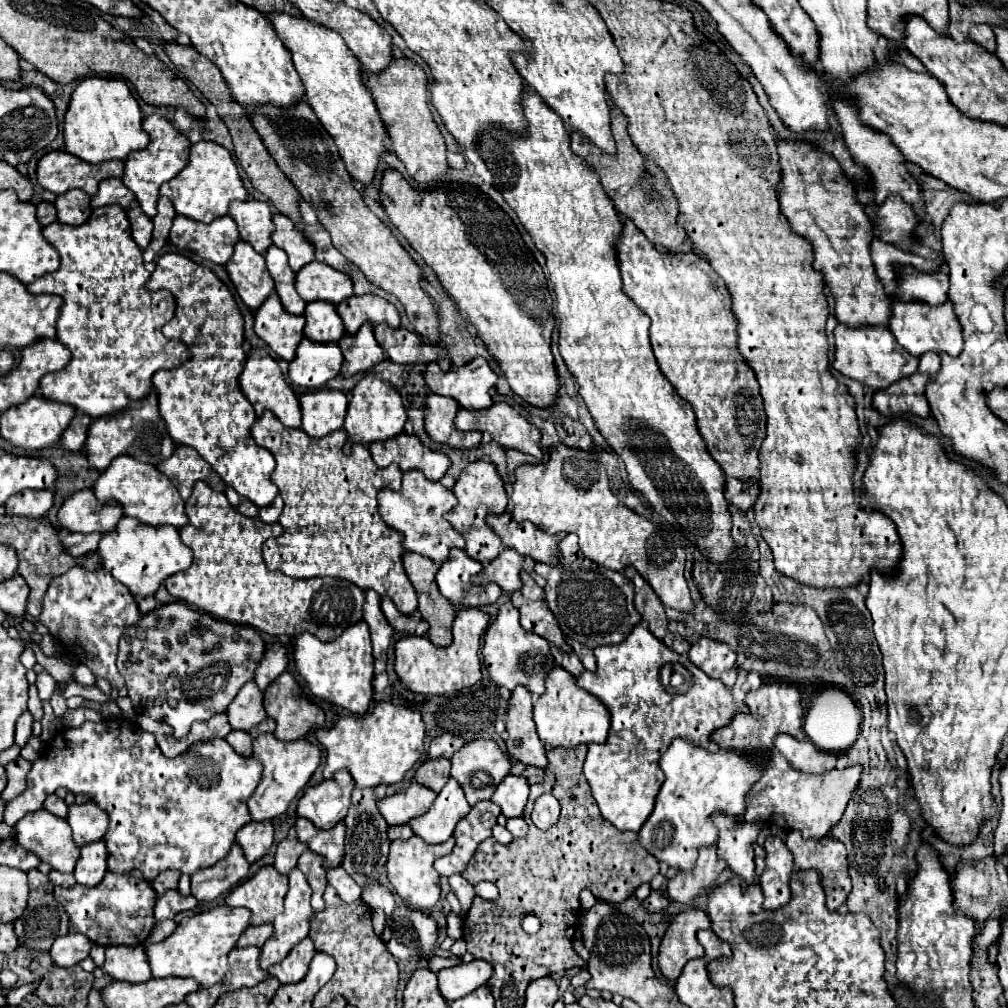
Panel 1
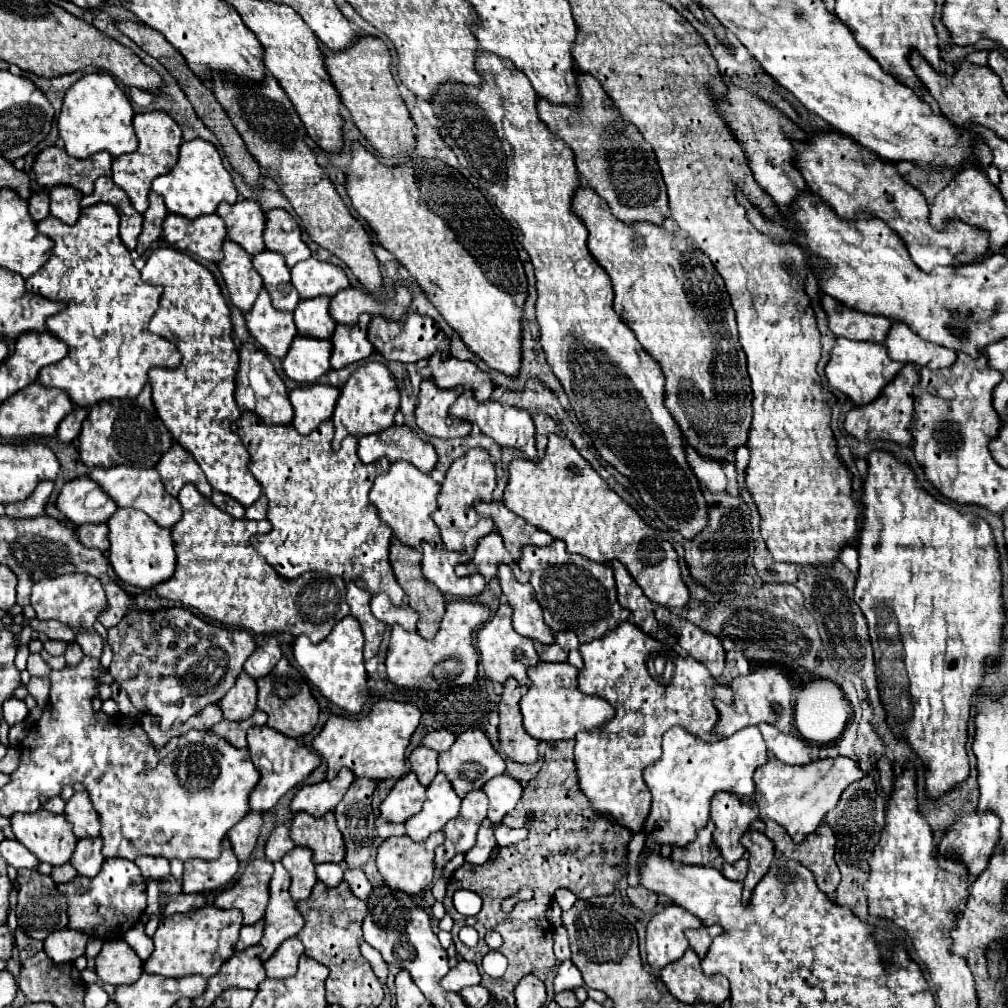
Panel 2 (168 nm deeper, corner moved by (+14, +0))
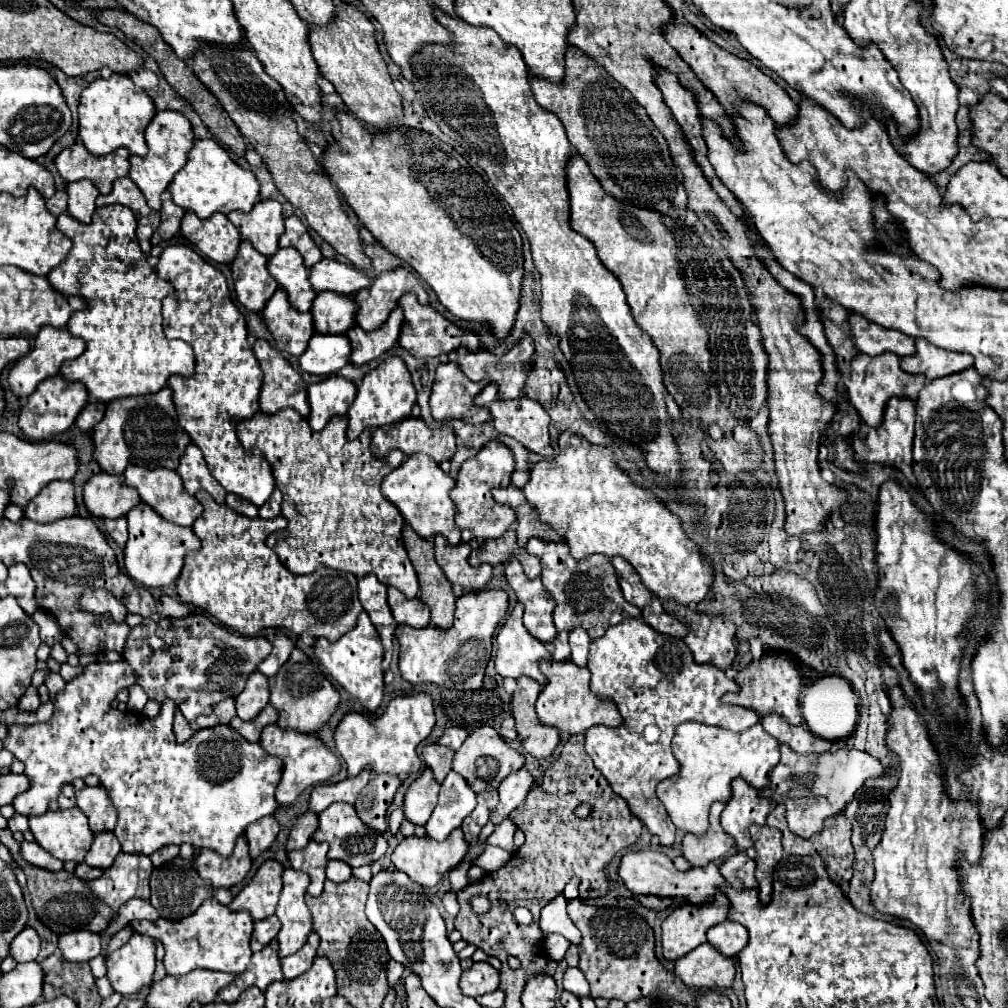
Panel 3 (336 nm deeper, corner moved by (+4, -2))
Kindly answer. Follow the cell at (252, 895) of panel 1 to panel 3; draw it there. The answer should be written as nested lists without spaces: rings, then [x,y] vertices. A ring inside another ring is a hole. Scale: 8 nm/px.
[[[266,861],[250,879],[250,883],[232,899],[230,911],[248,911],[254,921],[274,915],[280,891],[282,891],[284,865],[278,861]]]

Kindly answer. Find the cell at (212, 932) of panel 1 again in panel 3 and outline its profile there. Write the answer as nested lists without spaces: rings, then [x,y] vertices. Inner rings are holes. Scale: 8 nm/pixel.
[[[214,897],[204,899],[198,911],[188,915],[188,919],[178,919],[178,921],[136,919],[130,925],[134,931],[148,937],[156,937],[164,943],[166,975],[186,975],[194,969],[212,969],[212,971],[240,975],[248,967],[252,957],[252,951],[250,951],[252,919],[248,911],[232,913],[228,907],[220,905]]]

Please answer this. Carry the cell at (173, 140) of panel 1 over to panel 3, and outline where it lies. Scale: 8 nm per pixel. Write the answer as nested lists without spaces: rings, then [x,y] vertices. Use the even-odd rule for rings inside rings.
[[[158,111],[154,119],[150,121],[150,125],[146,127],[146,143],[148,143],[148,153],[144,157],[134,157],[134,155],[130,157],[128,175],[144,193],[148,205],[154,211],[160,211],[162,207],[160,195],[168,187],[172,177],[186,165],[188,151],[192,149],[192,143],[194,143],[194,133],[188,119],[184,119],[184,115],[180,115],[178,111]]]

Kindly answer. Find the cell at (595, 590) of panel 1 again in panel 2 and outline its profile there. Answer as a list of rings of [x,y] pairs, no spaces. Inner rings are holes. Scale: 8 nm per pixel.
[[[554,541],[546,547],[526,545],[518,565],[522,571],[532,573],[530,585],[534,587],[536,599],[544,609],[544,621],[556,633],[574,631],[580,643],[588,643],[602,637],[606,631],[616,629],[630,617],[630,613],[618,605],[612,569],[582,555],[570,555],[562,541]]]

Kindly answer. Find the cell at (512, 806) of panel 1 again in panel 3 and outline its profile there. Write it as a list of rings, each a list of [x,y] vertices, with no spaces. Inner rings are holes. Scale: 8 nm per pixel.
[[[522,767],[520,771],[508,775],[500,787],[498,787],[498,795],[500,795],[500,801],[498,801],[498,807],[492,811],[492,817],[490,821],[494,825],[502,823],[518,805],[522,805],[532,789],[532,775]]]

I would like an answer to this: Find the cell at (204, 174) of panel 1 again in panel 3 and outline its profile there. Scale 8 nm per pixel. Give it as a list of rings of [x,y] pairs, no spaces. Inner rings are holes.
[[[214,139],[194,141],[192,151],[188,153],[186,167],[176,173],[176,177],[168,185],[168,191],[178,207],[194,211],[200,219],[208,219],[212,213],[228,215],[234,209],[248,213],[258,201],[258,181],[254,173],[236,165],[230,159],[228,151]]]

